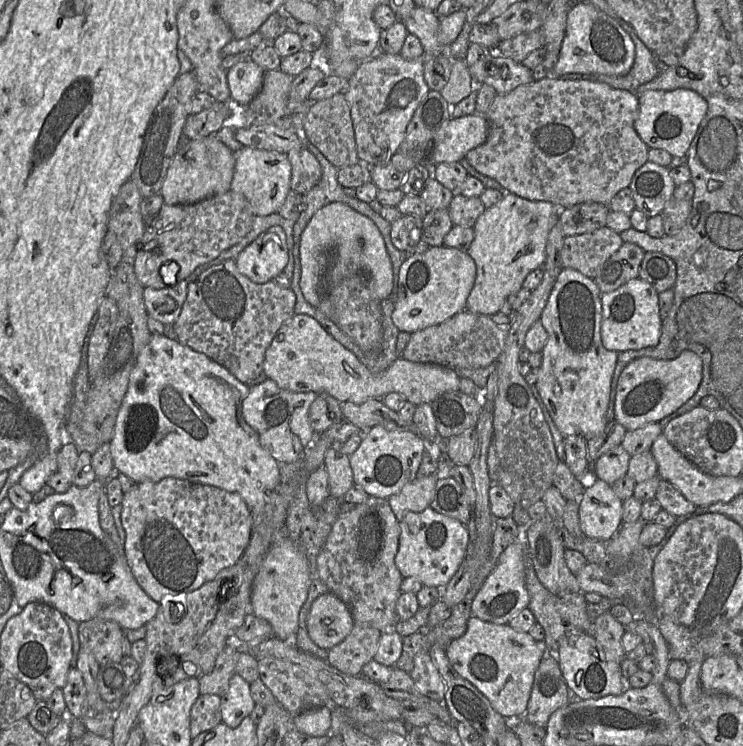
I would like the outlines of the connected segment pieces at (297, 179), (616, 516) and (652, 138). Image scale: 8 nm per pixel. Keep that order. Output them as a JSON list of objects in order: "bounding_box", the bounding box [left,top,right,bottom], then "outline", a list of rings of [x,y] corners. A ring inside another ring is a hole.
[{"bounding_box":[286,147,320,195],"outline":[[[306,147],[290,150],[286,154],[292,170],[290,188],[304,195],[320,181],[320,163]]]},{"bounding_box":[579,479,623,542],"outline":[[[592,479],[585,488],[579,506],[579,522],[582,532],[592,540],[607,542],[616,535],[623,521],[623,501],[615,494],[612,485]]]},{"bounding_box":[634,89,707,157],"outline":[[[690,89],[647,91],[638,95],[639,112],[634,127],[642,141],[651,149],[661,149],[672,157],[686,157],[701,121],[707,112],[706,100]]]}]

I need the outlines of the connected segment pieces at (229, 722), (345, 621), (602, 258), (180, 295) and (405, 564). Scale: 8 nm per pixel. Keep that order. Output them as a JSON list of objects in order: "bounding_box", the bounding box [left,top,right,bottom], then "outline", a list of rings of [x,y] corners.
[{"bounding_box":[221,673,255,728],"outline":[[[235,673],[230,678],[227,691],[221,696],[221,722],[231,728],[237,727],[243,718],[250,715],[255,704],[250,684]]]},{"bounding_box":[307,592,355,650],"outline":[[[331,592],[320,595],[307,617],[307,633],[320,648],[329,650],[343,641],[355,621],[346,604]]]},{"bounding_box":[561,227,622,279],"outline":[[[608,227],[566,236],[561,251],[562,266],[594,279],[603,264],[622,244],[620,235]]]},{"bounding_box":[144,280,187,325],"outline":[[[186,280],[162,289],[145,288],[144,303],[148,316],[165,325],[173,325],[180,316],[187,292]]]},{"bounding_box":[395,506,468,588],"outline":[[[430,506],[419,513],[409,512],[400,522],[395,564],[403,578],[416,577],[423,586],[444,588],[463,562],[468,542],[467,527],[458,520],[442,515]]]}]

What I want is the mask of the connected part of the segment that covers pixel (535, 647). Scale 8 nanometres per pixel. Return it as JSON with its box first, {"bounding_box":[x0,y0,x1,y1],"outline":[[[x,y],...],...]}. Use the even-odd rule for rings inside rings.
{"bounding_box":[445,617,545,721],"outline":[[[470,617],[465,634],[445,650],[455,671],[474,685],[507,721],[526,714],[534,675],[545,657],[543,647],[530,633],[515,631],[509,624],[494,624]]]}

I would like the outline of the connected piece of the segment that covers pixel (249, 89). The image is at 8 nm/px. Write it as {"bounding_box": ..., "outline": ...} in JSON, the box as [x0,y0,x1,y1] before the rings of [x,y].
{"bounding_box":[227,58,265,106],"outline":[[[251,58],[235,64],[227,71],[233,103],[247,106],[260,92],[265,71]]]}

